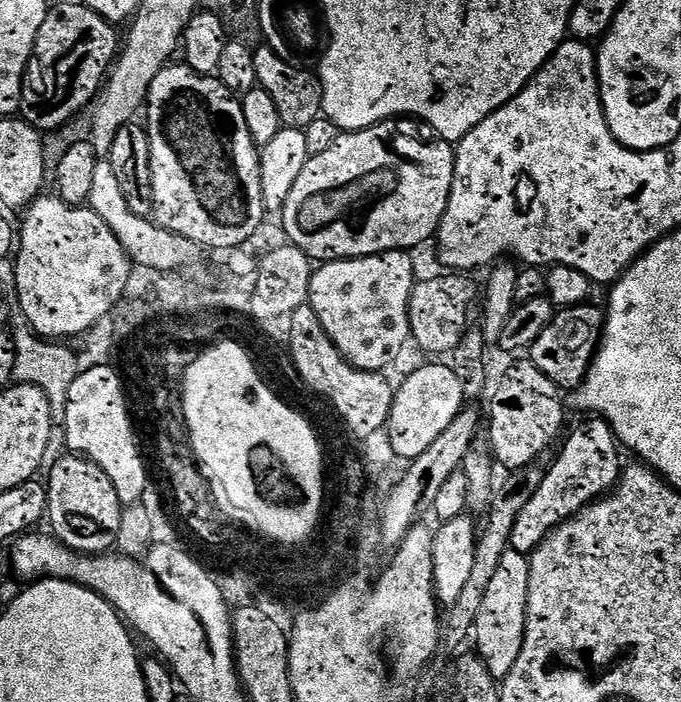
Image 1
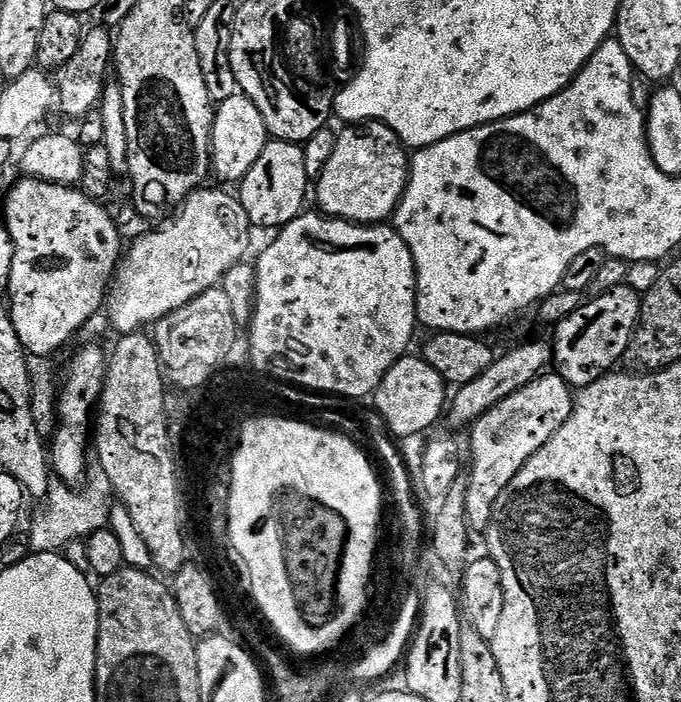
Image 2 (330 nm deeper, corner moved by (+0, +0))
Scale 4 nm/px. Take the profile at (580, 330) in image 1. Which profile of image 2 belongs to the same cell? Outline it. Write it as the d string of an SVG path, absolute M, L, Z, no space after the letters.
M624 285L609 295L585 301L578 311L559 322L552 344L557 373L573 388L583 390L613 371L625 359L640 323L642 301L639 293Z

